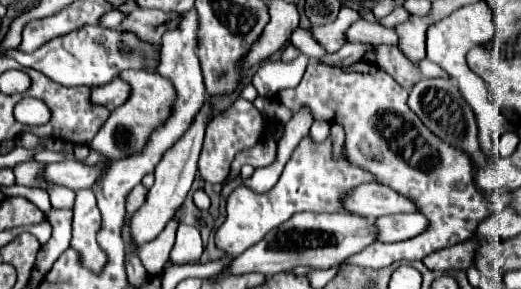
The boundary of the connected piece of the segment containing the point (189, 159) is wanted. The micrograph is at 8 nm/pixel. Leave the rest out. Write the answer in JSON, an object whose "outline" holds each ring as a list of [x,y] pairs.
{"outline":[[[206,101],[202,111],[200,111],[200,115],[194,121],[194,125],[164,153],[164,157],[156,165],[156,171],[154,171],[156,181],[154,181],[154,185],[148,191],[146,203],[134,213],[134,217],[130,221],[134,247],[156,239],[160,235],[160,231],[164,229],[164,225],[176,215],[176,211],[184,203],[186,193],[190,191],[194,175],[196,175],[196,169],[198,169],[198,157],[200,157],[200,151],[202,151],[202,141],[204,141],[204,131],[206,131],[206,123],[208,123],[208,113],[210,113],[210,105]]]}

